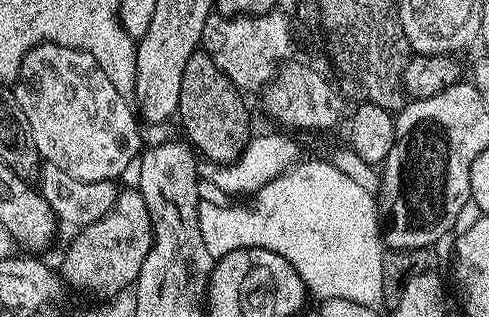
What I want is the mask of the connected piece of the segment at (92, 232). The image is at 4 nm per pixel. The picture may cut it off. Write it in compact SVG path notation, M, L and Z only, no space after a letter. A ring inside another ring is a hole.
M122 189L107 216L95 224L80 227L76 234L77 239L65 254L65 263L59 266L59 273L66 283L101 298L109 298L128 286L130 289L136 283L139 268L153 243L153 226L141 191Z

